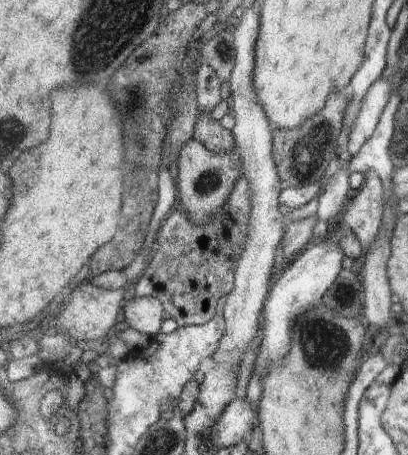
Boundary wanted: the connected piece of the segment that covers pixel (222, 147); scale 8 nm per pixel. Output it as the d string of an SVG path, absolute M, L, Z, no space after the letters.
M199 114L193 137L212 153L227 154L236 151L235 137L230 130L222 127L210 114Z

